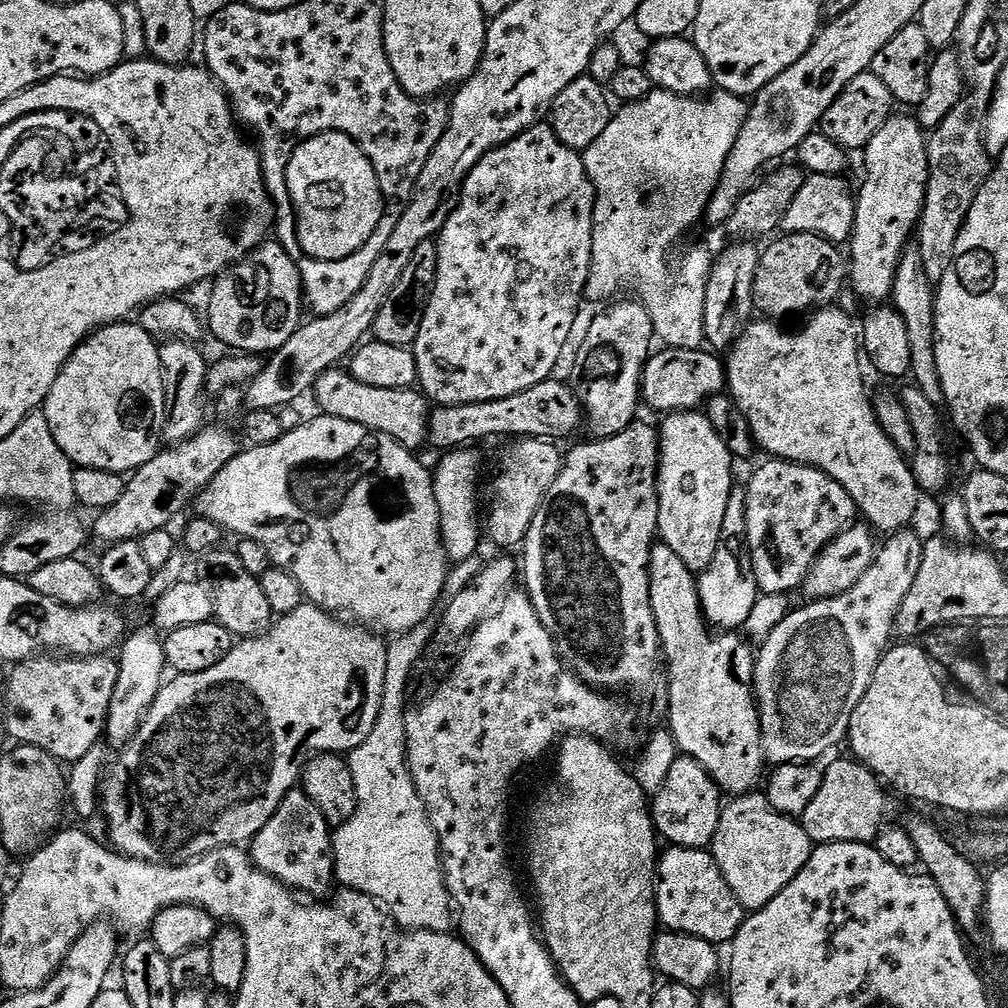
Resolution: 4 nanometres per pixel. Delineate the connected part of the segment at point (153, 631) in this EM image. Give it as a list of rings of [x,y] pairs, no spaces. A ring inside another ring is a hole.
[[[155,627],[140,628],[136,633],[129,635],[119,649],[118,686],[114,688],[114,698],[110,702],[108,723],[106,725],[106,740],[113,744],[116,750],[132,741],[132,737],[140,729],[148,711],[154,706],[161,688],[166,683],[166,669],[168,659],[164,653],[164,640]]]

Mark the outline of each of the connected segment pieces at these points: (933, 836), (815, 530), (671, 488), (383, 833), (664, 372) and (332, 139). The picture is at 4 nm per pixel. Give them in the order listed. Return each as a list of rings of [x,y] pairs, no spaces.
[[[912,816],[906,823],[906,830],[910,838],[914,838],[914,846],[920,855],[919,863],[924,864],[923,871],[932,877],[932,880],[942,890],[950,910],[954,914],[961,933],[981,931],[982,913],[984,911],[984,898],[988,894],[986,876],[977,865],[967,860],[960,852],[955,843],[951,844],[946,837],[940,833],[936,824],[931,824],[924,816]]]
[[[765,459],[765,464],[752,476],[748,484],[748,509],[742,523],[746,533],[748,554],[756,575],[756,587],[763,594],[792,594],[803,585],[814,562],[836,536],[851,527],[858,516],[854,498],[834,478],[808,464],[792,464],[789,460]]]
[[[709,429],[702,438],[688,439],[688,468],[664,468],[658,472],[660,513],[659,539],[694,574],[706,572],[714,562],[724,535],[724,521],[729,519],[728,499],[732,496],[736,460],[716,431]]]
[[[435,619],[424,620],[412,632],[405,632],[395,637],[396,641],[388,644],[386,654],[386,686],[382,694],[382,706],[378,710],[378,722],[374,730],[351,752],[346,759],[354,774],[356,787],[356,809],[354,814],[335,829],[332,838],[332,859],[334,876],[345,889],[371,896],[390,913],[393,920],[405,930],[421,932],[448,932],[454,924],[454,901],[448,895],[444,884],[440,839],[424,809],[422,798],[412,781],[412,770],[408,766],[408,739],[406,738],[406,718],[410,711],[408,704],[408,683],[412,680],[412,671],[416,663],[424,656],[428,643],[434,640],[438,632]]]
[[[665,347],[648,357],[644,365],[642,400],[645,405],[660,412],[691,413],[714,396],[719,396],[726,388],[726,368],[716,355],[708,350]]]
[[[323,132],[304,140],[294,150],[292,160],[286,170],[286,196],[292,199],[295,219],[304,216],[304,224],[316,224],[320,232],[294,232],[294,240],[300,243],[300,252],[305,256],[316,256],[320,260],[341,260],[354,250],[358,250],[378,230],[378,222],[386,215],[386,201],[378,186],[378,174],[363,150],[350,138],[341,132]]]

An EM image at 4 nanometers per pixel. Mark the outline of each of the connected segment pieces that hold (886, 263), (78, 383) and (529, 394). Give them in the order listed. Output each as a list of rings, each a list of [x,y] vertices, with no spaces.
[[[893,114],[888,117],[888,121],[884,123],[882,130],[878,130],[878,134],[874,134],[874,138],[870,138],[870,142],[862,150],[862,156],[864,156],[865,176],[864,185],[861,186],[860,192],[858,188],[858,195],[855,197],[856,217],[854,218],[854,226],[852,227],[852,235],[850,237],[850,245],[852,244],[852,256],[850,252],[850,288],[853,288],[864,300],[880,300],[876,302],[884,302],[891,297],[896,271],[900,266],[900,259],[904,254],[905,248],[908,247],[913,239],[920,223],[920,216],[924,212],[924,199],[928,189],[928,140],[926,139],[926,130],[920,125],[919,119],[915,115],[899,116],[899,114]]]
[[[121,322],[118,324],[108,324],[105,328],[99,328],[76,348],[64,369],[60,371],[58,378],[48,399],[42,405],[42,415],[47,418],[50,430],[54,434],[54,442],[62,446],[64,453],[72,460],[76,468],[93,468],[94,470],[106,470],[107,472],[119,472],[121,474],[135,473],[136,469],[146,466],[155,458],[157,452],[162,448],[162,437],[164,435],[164,425],[168,422],[170,411],[170,392],[164,389],[164,376],[166,377],[166,365],[160,360],[160,344],[157,337],[151,336],[139,322]]]
[[[553,378],[538,382],[538,386],[530,386],[530,390],[522,390],[510,398],[437,407],[428,417],[428,438],[431,447],[443,450],[460,450],[472,446],[475,440],[488,440],[491,436],[543,438],[561,442],[567,436],[574,435],[585,420],[586,413],[579,395],[573,389],[571,392],[559,378]]]

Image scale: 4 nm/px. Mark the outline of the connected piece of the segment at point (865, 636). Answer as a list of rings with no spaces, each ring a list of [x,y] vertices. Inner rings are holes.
[[[901,530],[889,540],[892,540],[889,549],[881,547],[877,551],[875,563],[853,588],[846,590],[846,594],[829,600],[813,600],[807,605],[809,608],[797,607],[774,626],[774,634],[759,645],[754,691],[760,710],[764,755],[769,765],[816,762],[831,748],[845,743],[854,710],[858,710],[876,667],[893,643],[902,602],[906,602],[906,594],[910,594],[910,586],[914,586],[914,578],[918,578],[918,570],[922,567],[920,556],[924,552],[924,540],[921,537],[916,537],[912,530]],[[891,551],[900,551],[896,560],[892,560]]]

